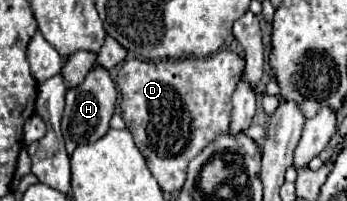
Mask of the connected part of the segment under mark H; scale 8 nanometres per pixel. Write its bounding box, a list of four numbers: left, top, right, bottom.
[61,67,117,155]

